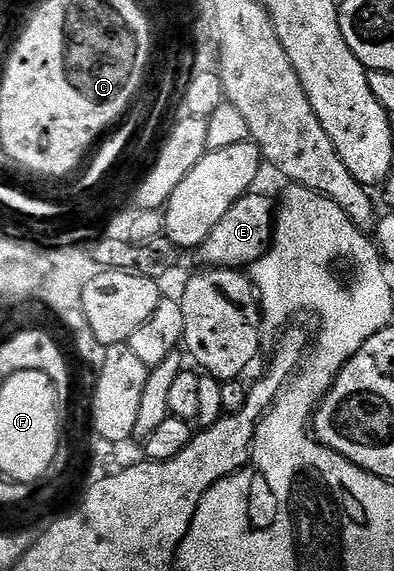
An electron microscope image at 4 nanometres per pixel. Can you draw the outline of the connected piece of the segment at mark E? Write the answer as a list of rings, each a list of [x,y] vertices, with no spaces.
[[[257,190],[239,197],[219,218],[219,226],[207,234],[207,238],[195,250],[195,256],[202,260],[202,265],[210,268],[248,269],[269,248],[273,239],[275,223],[275,204],[265,196],[260,196]]]

